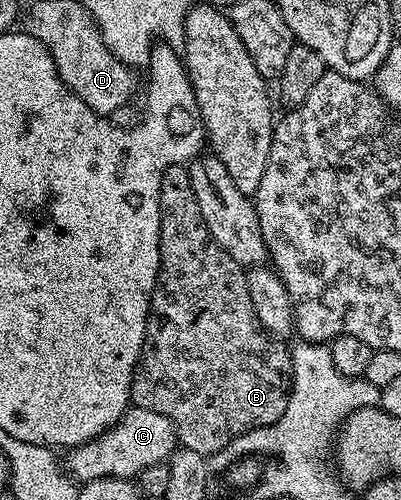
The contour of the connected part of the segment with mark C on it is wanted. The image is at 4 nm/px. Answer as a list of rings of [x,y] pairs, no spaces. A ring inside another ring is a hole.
[[[129,406],[113,427],[90,442],[71,448],[67,452],[66,467],[72,478],[81,484],[89,483],[91,479],[132,479],[147,467],[161,466],[177,447],[174,425],[162,417],[162,413]]]

